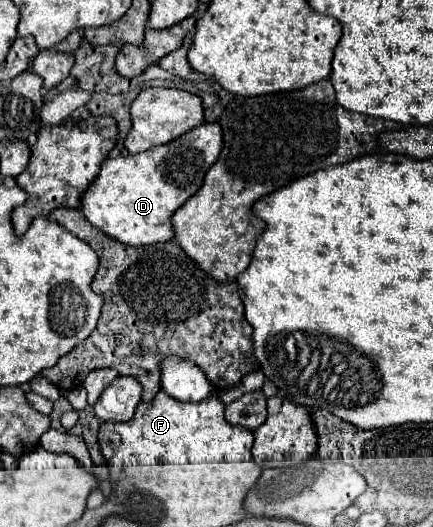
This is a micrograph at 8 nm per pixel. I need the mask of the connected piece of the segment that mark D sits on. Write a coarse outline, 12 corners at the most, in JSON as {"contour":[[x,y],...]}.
{"contour":[[220,125],[110,157],[82,213],[124,245],[174,239]]}

